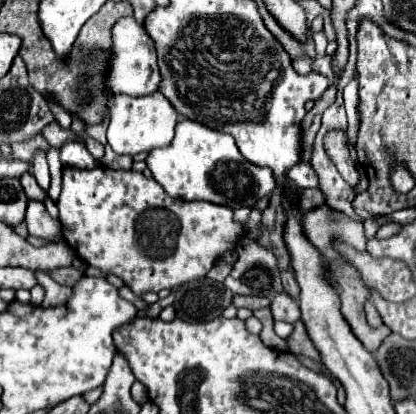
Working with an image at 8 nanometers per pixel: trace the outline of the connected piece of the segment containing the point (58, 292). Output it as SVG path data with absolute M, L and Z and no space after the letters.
M35 273L39 285L45 289L45 299L41 303L41 307L57 307L69 301L69 297L73 295L73 287L63 287L59 283L55 283L47 273Z

